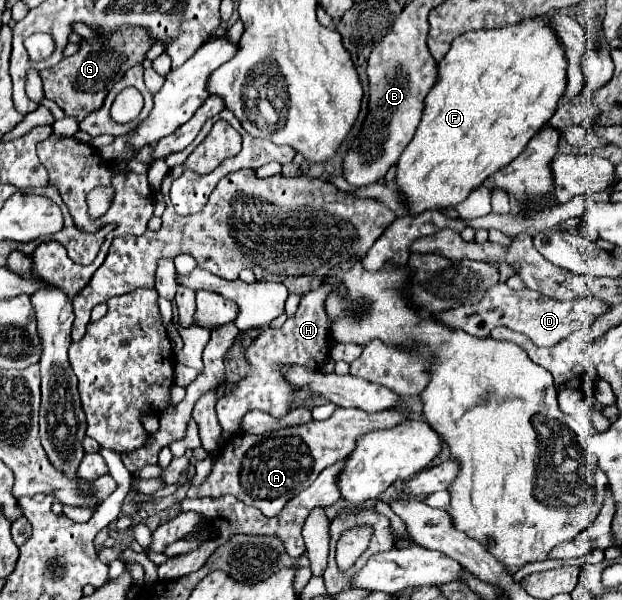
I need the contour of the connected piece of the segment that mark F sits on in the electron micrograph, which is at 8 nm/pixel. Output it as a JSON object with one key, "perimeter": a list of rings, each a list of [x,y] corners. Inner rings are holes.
{"perimeter":[[[524,19],[516,25],[504,27],[504,29],[486,29],[486,31],[468,31],[460,37],[456,37],[450,45],[450,51],[446,53],[446,57],[440,61],[440,79],[434,85],[434,89],[428,93],[426,97],[426,107],[424,107],[424,115],[422,121],[414,133],[414,139],[406,145],[404,153],[400,155],[398,163],[396,163],[396,185],[400,189],[400,197],[406,203],[406,213],[408,215],[418,215],[424,211],[432,211],[432,209],[452,209],[458,203],[462,203],[476,187],[480,187],[484,183],[484,179],[488,179],[490,175],[494,175],[496,171],[500,171],[502,167],[506,167],[512,159],[516,159],[526,143],[542,129],[542,125],[546,125],[550,121],[550,117],[554,115],[560,97],[564,95],[566,89],[566,59],[564,59],[564,49],[558,43],[558,39],[554,37],[554,31],[540,19]]]}

